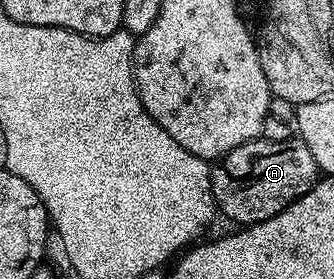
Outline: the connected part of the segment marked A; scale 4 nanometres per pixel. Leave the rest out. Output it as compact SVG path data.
M257 138L230 150L225 156L211 165L212 193L221 217L233 220L233 225L247 226L257 224L266 218L274 218L286 206L290 206L299 196L305 196L318 179L318 169L310 150L299 139L286 142L270 142Z

